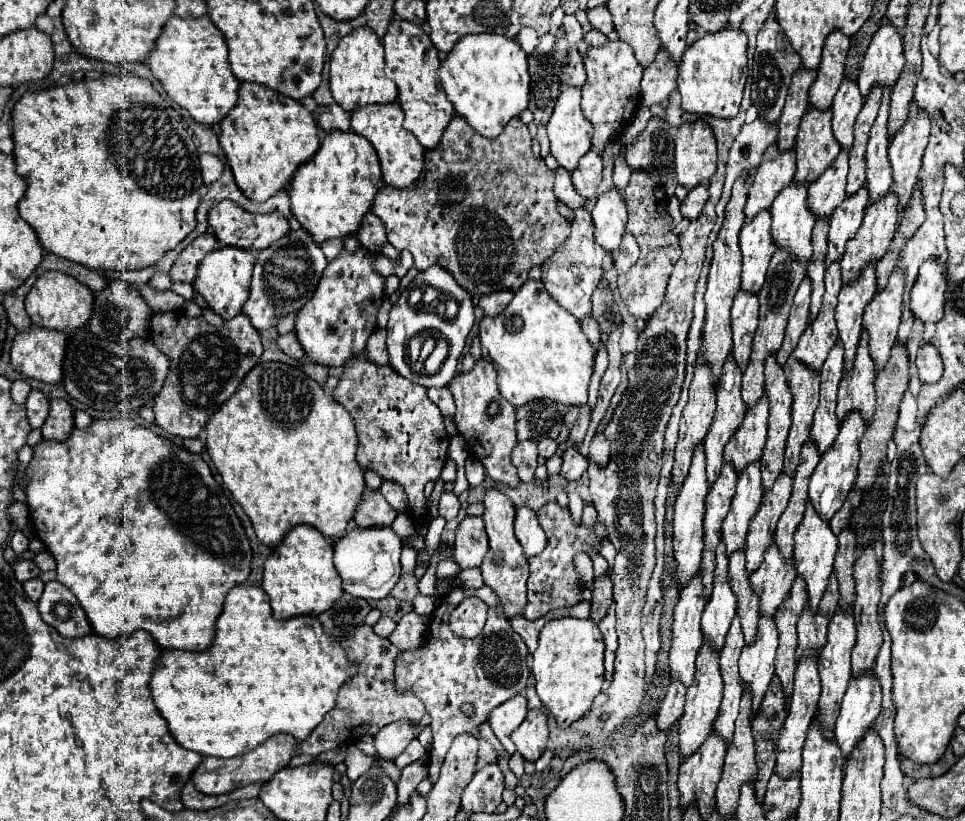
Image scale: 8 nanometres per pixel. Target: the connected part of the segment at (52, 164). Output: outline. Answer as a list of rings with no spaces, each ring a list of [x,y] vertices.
[[[118,73],[118,75],[100,75],[98,79],[80,79],[70,81],[62,87],[28,91],[20,97],[20,101],[12,109],[12,141],[14,141],[14,159],[16,171],[28,183],[26,195],[18,203],[20,217],[24,217],[36,231],[42,247],[58,257],[68,261],[76,261],[90,269],[106,269],[106,271],[128,271],[128,269],[142,269],[146,265],[154,265],[162,259],[162,255],[174,249],[196,225],[196,209],[200,203],[200,187],[202,175],[198,165],[198,147],[190,137],[184,119],[168,107],[162,95],[152,87],[148,79],[136,77],[132,73]]]

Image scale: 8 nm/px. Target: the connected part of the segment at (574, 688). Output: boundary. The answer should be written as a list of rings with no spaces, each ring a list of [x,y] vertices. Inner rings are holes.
[[[552,619],[542,627],[532,659],[532,675],[540,701],[554,715],[558,727],[570,727],[588,713],[592,699],[604,683],[604,643],[598,627],[590,619]]]

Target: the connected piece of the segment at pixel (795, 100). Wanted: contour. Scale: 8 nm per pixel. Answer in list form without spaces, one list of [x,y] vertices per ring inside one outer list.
[[[800,67],[792,77],[786,105],[784,105],[782,115],[778,119],[778,129],[780,129],[778,147],[782,151],[794,147],[800,119],[808,107],[808,89],[814,83],[814,79],[816,79],[816,71],[804,71],[804,67]]]

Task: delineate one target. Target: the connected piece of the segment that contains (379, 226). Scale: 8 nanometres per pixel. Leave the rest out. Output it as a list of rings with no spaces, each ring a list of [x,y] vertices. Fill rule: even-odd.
[[[368,213],[368,215],[362,219],[360,229],[356,231],[356,239],[360,241],[362,247],[378,253],[380,247],[382,247],[382,243],[386,243],[384,223],[382,223],[374,213]]]

